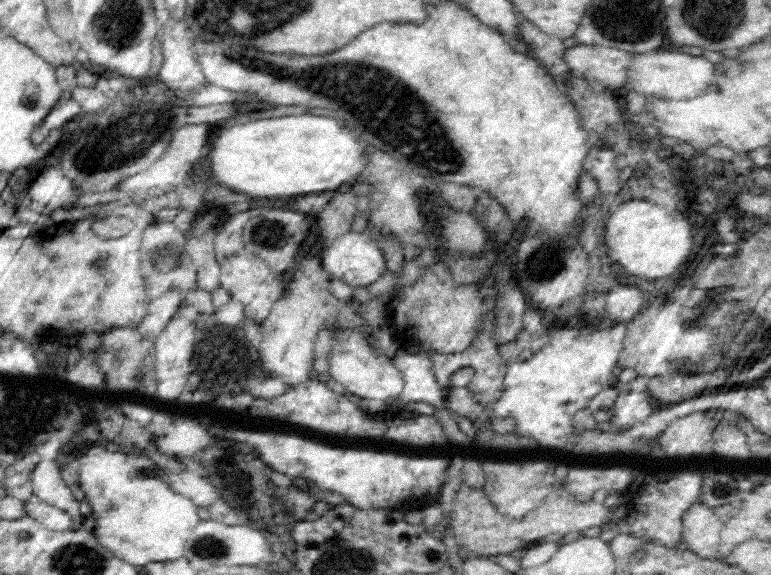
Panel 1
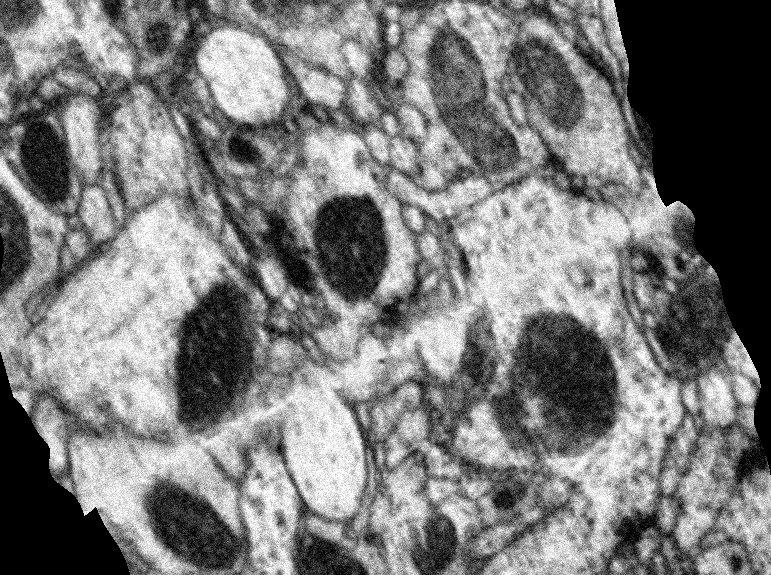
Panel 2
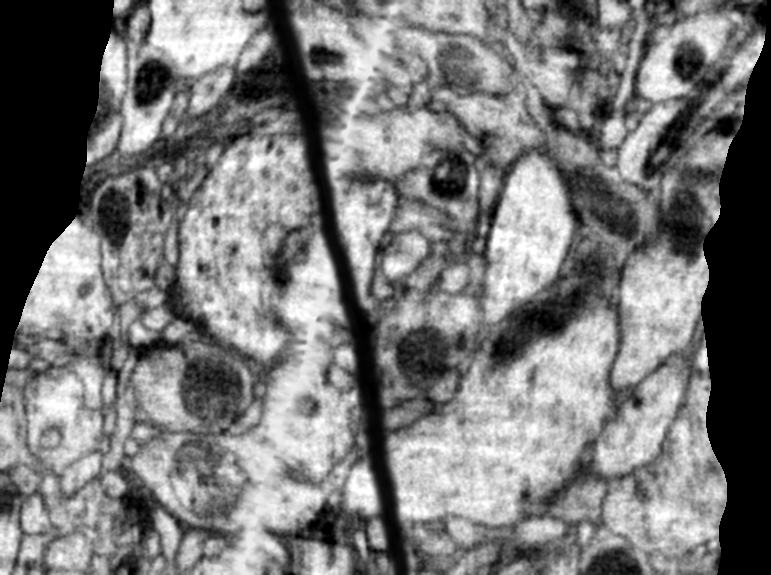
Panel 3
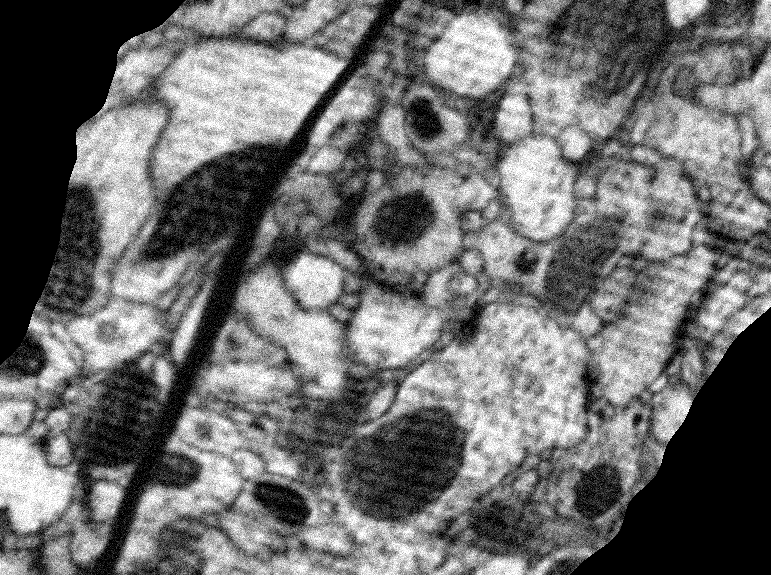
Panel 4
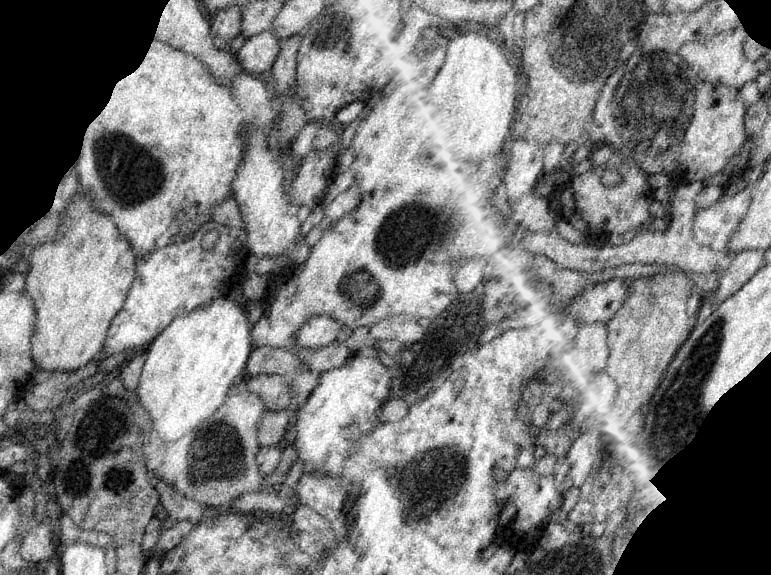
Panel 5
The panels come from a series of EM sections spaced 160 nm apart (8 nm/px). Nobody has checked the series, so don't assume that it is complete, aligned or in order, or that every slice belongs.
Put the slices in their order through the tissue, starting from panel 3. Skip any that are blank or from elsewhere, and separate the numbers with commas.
3, 1, 4, 2, 5

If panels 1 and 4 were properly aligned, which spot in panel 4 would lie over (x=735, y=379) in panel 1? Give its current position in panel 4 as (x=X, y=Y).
(x=642, y=49)

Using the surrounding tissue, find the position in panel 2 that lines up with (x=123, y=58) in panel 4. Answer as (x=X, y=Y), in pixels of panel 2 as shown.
(x=30, y=384)

